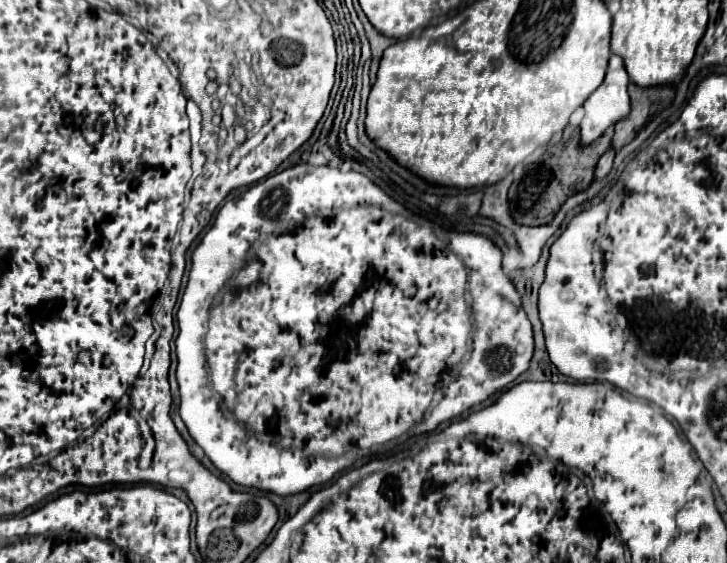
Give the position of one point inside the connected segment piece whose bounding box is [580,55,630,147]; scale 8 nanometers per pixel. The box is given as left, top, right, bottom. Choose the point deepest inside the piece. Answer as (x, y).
(610, 103)

